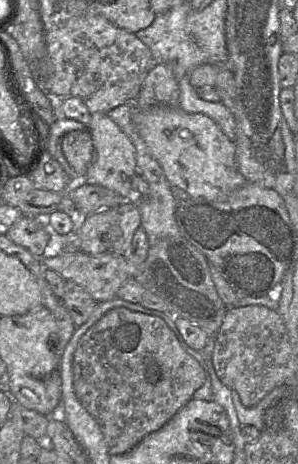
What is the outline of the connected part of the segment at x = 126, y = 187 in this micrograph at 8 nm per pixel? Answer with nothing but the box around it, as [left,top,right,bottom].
[76,113,143,204]

